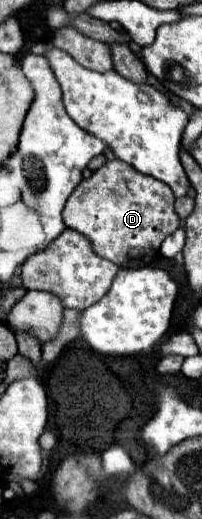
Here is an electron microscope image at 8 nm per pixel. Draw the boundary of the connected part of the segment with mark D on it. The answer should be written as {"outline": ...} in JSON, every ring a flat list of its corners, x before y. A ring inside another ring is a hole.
{"outline":[[109,160,89,178,81,180,81,184,69,196,63,210,63,222,67,228,85,234,101,258,111,260,119,268,139,268,141,262,143,266,149,266,157,258,161,242,179,228,179,216,173,210,173,202,175,196,167,184,155,180,153,176,137,172,133,166,121,160]]}

